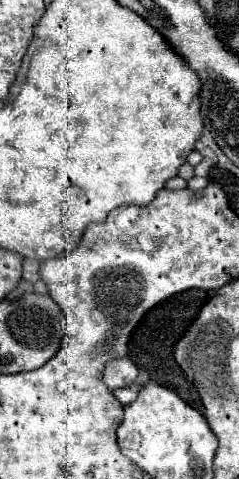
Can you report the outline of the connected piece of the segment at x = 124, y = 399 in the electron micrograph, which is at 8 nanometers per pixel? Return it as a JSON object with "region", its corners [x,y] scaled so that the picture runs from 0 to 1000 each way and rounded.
{"region":[[[552,802],[552,806],[536,806],[536,810],[494,810],[494,814],[469,814],[469,823],[477,823],[477,831],[519,848],[519,843],[544,843],[561,831],[569,831],[569,823],[577,823],[577,802]]]}

